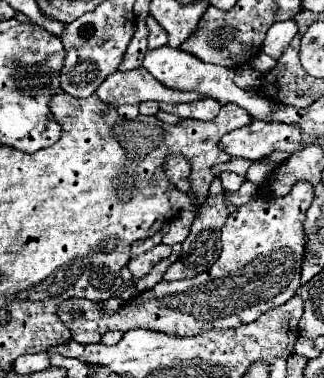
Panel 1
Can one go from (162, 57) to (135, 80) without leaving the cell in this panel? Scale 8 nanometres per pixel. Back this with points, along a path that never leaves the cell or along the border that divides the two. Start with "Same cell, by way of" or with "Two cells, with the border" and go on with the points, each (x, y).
Two cells, with the border (142, 67), (156, 81), (159, 81), (167, 88), (185, 92), (202, 91), (203, 94), (208, 94), (209, 96)

